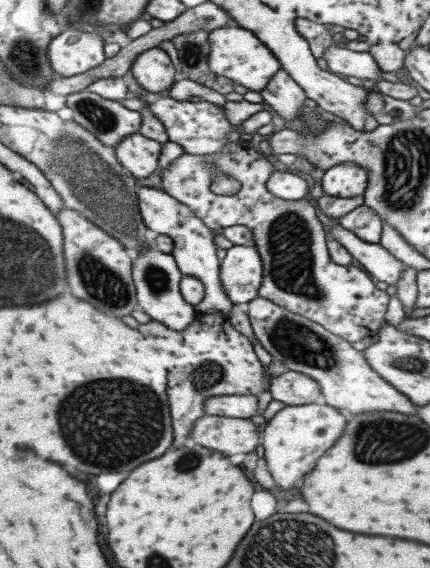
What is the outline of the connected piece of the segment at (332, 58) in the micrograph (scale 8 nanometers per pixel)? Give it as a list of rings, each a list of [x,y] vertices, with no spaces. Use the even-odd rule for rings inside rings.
[[[338,46],[327,47],[323,59],[329,72],[340,77],[355,76],[358,79],[379,79],[381,70],[368,52],[350,51]]]

